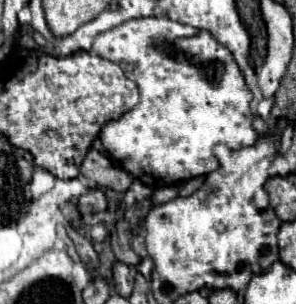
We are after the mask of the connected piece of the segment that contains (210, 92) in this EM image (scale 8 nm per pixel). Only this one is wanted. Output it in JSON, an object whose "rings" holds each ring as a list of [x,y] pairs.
{"rings":[[[140,17],[130,19],[110,31],[100,33],[90,53],[118,63],[130,79],[136,81],[140,91],[140,103],[124,113],[120,119],[102,125],[100,141],[112,159],[122,163],[122,169],[146,187],[166,187],[166,183],[188,181],[198,175],[208,175],[218,167],[214,157],[214,145],[222,143],[230,149],[252,147],[258,139],[252,129],[250,101],[252,93],[244,83],[244,77],[232,57],[232,53],[220,45],[208,31],[188,27],[166,17]]]}

